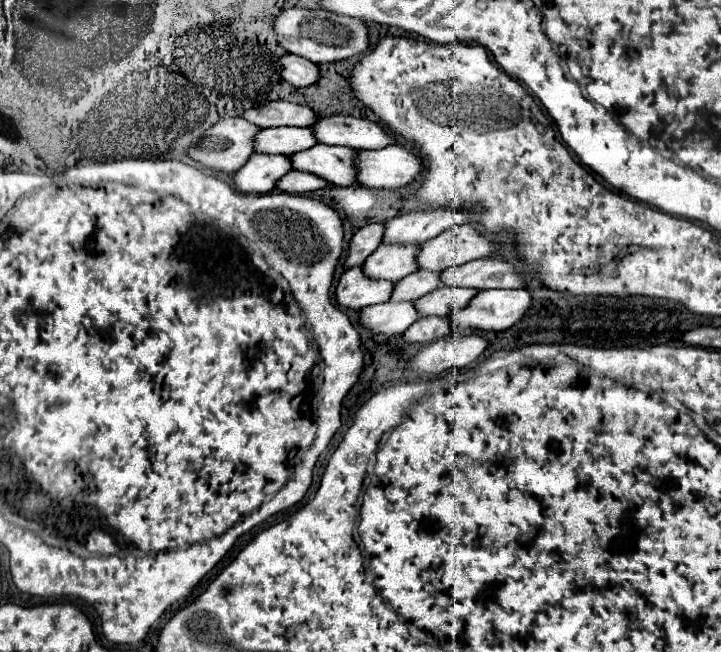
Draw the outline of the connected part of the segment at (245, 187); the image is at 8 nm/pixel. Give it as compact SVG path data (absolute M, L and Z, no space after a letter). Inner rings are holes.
M253 154L245 168L235 174L235 188L249 194L265 194L277 190L281 176L293 172L293 162L289 156L281 154Z

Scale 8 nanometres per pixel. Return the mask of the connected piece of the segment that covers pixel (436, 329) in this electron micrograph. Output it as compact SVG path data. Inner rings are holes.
M425 316L421 320L417 320L417 324L413 324L413 328L409 328L403 338L405 340L415 340L415 342L431 342L437 340L441 336L451 336L453 334L453 322L449 320L449 316Z

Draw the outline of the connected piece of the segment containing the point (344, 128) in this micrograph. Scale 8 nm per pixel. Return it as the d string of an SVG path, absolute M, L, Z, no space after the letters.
M329 116L317 120L313 126L317 140L321 144L335 144L335 146L349 146L349 148L363 148L363 150L379 150L397 142L397 138L385 132L383 126L365 118L353 116Z

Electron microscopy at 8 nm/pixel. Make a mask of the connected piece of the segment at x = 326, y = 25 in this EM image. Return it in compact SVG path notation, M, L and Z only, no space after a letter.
M285 10L275 24L277 36L281 36L281 46L291 54L303 56L315 64L337 62L357 56L369 48L369 26L361 18L341 16L329 10Z

